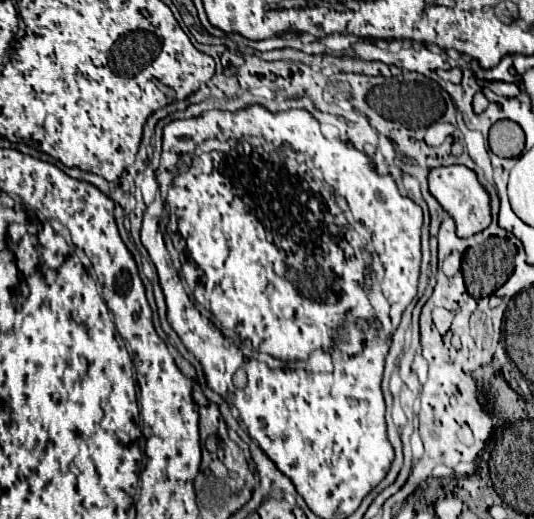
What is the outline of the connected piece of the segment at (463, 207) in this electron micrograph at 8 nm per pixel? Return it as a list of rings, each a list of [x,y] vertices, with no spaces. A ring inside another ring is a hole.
[[[441,166],[441,168],[431,168],[427,174],[429,180],[429,192],[431,196],[443,206],[443,210],[455,220],[457,226],[457,236],[459,238],[469,238],[481,230],[485,230],[491,224],[491,212],[489,212],[489,194],[485,188],[479,184],[477,176],[473,170],[467,166]]]

